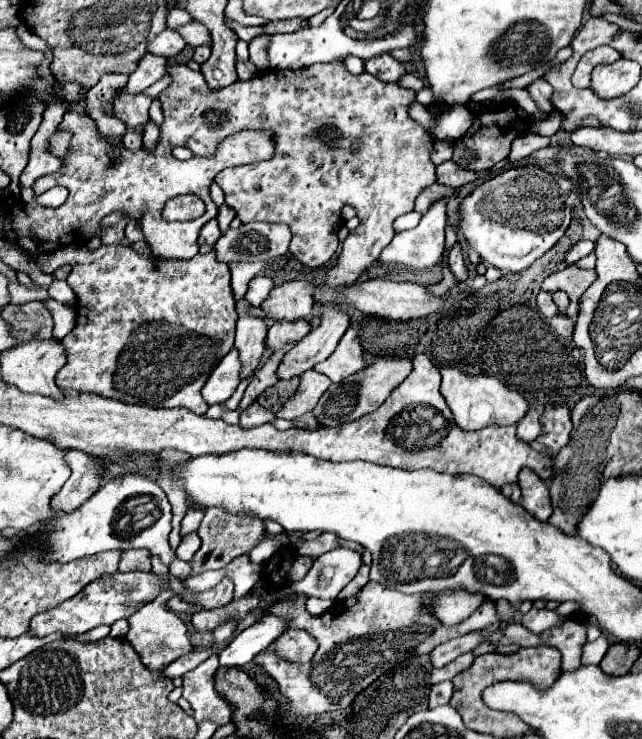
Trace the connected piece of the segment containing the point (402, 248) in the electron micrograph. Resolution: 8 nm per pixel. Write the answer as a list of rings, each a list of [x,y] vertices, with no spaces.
[[[436,200],[428,212],[422,216],[420,224],[416,228],[398,232],[392,242],[382,250],[380,262],[382,264],[402,264],[406,268],[424,270],[432,268],[442,260],[444,254],[444,228],[446,228],[446,200]]]

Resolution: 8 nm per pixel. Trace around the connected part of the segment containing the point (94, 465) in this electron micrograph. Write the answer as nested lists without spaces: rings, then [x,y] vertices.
[[[68,450],[66,462],[72,468],[72,476],[52,500],[54,512],[78,510],[100,488],[102,464],[98,460],[94,460],[92,456],[88,456],[84,452]]]

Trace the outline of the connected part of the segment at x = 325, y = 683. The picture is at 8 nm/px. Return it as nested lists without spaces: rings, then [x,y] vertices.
[[[366,584],[356,596],[336,602],[334,608],[338,610],[324,612],[322,616],[310,616],[306,612],[307,598],[305,594],[298,594],[294,603],[280,601],[271,608],[271,612],[277,616],[290,616],[290,628],[306,628],[318,640],[320,648],[314,654],[314,660],[310,660],[310,664],[282,664],[282,660],[274,660],[270,652],[260,652],[254,658],[280,684],[280,692],[288,700],[286,716],[290,720],[330,710],[344,710],[362,690],[388,672],[390,664],[404,662],[406,652],[416,656],[430,654],[436,646],[452,638],[484,630],[486,626],[500,622],[494,602],[486,600],[468,620],[456,628],[446,628],[420,606],[420,594],[402,594],[382,584]]]

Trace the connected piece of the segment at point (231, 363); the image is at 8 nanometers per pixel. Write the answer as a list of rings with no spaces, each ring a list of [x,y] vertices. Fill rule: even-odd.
[[[230,350],[212,370],[208,382],[202,388],[202,396],[212,406],[226,402],[234,390],[236,390],[236,350]]]

